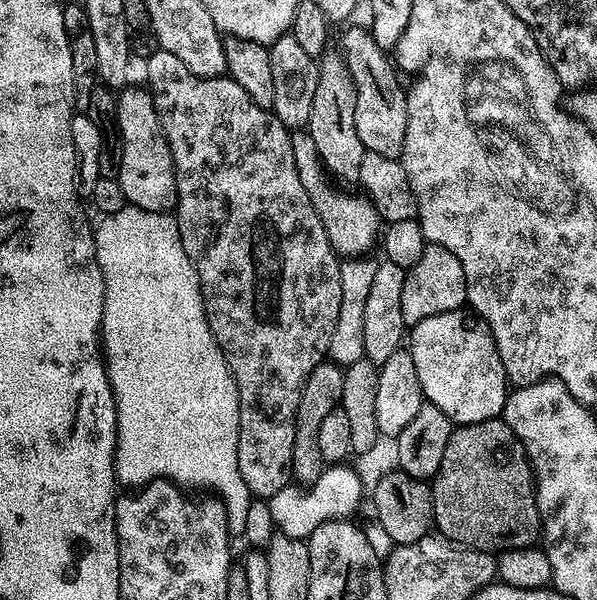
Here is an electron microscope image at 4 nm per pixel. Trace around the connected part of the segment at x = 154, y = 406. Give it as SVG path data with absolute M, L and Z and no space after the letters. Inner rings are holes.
M127 206L118 213L104 216L94 228L96 237L96 261L102 270L104 283L104 305L102 306L102 322L100 323L100 339L104 367L108 369L108 382L112 387L112 398L116 404L116 478L121 485L129 484L132 490L151 484L154 480L171 480L173 484L184 490L201 488L204 494L218 498L224 509L224 517L228 523L229 533L236 534L248 524L248 511L252 508L254 497L249 492L246 482L242 482L242 470L238 470L238 430L240 429L240 399L232 372L228 368L226 358L214 338L208 325L204 299L200 293L200 279L186 254L182 250L182 238L178 234L178 222L175 215L167 212L151 212Z

